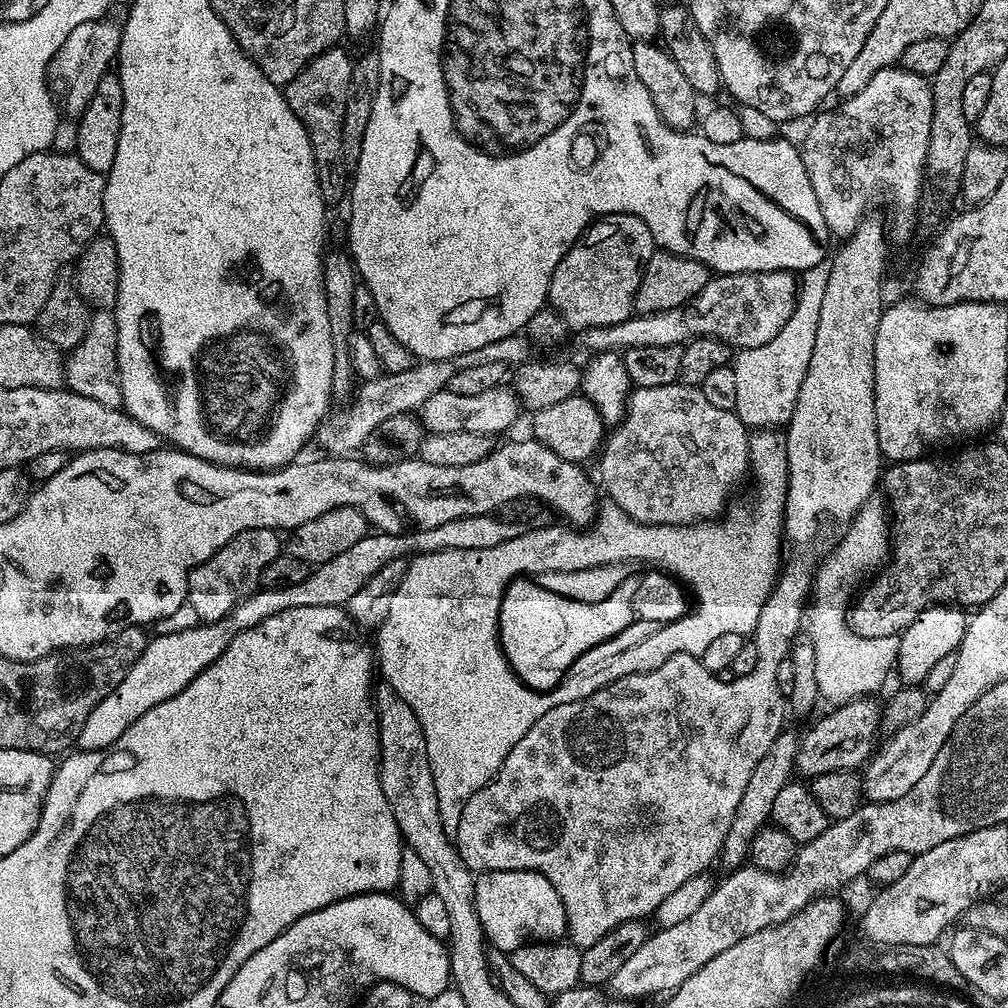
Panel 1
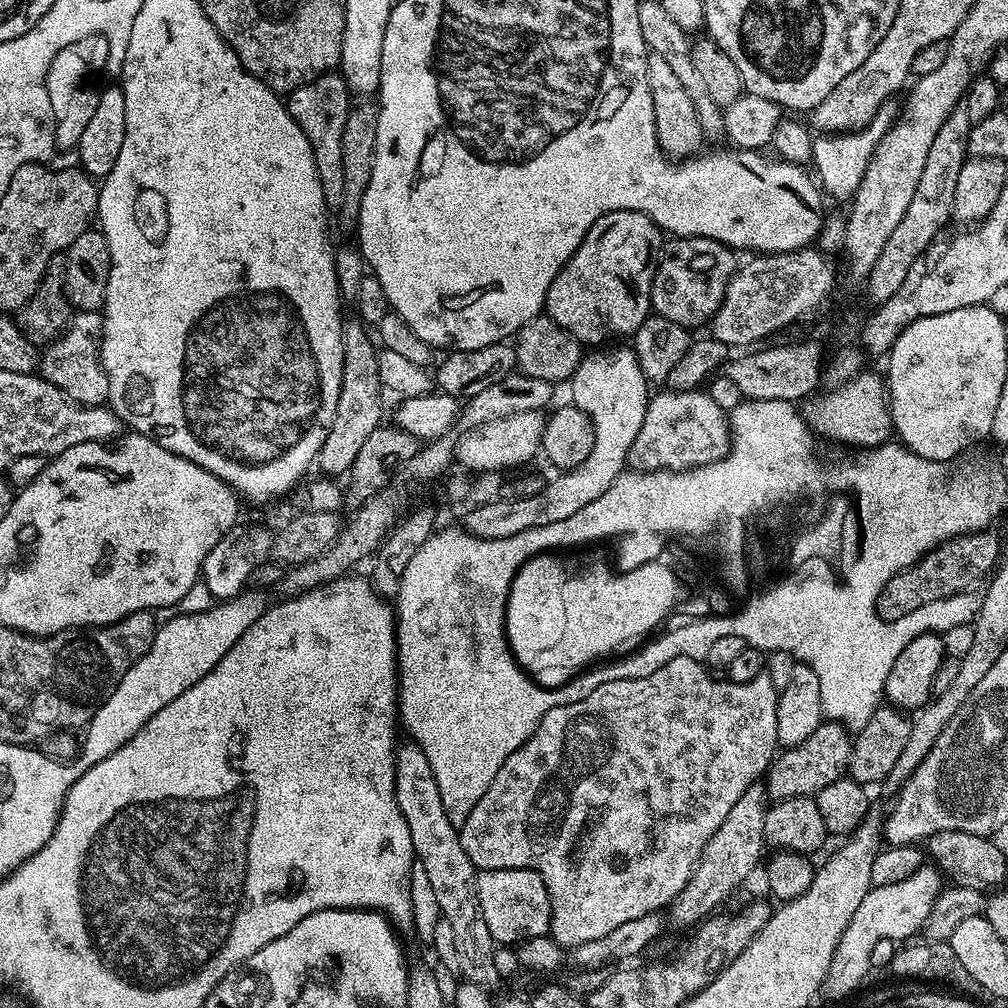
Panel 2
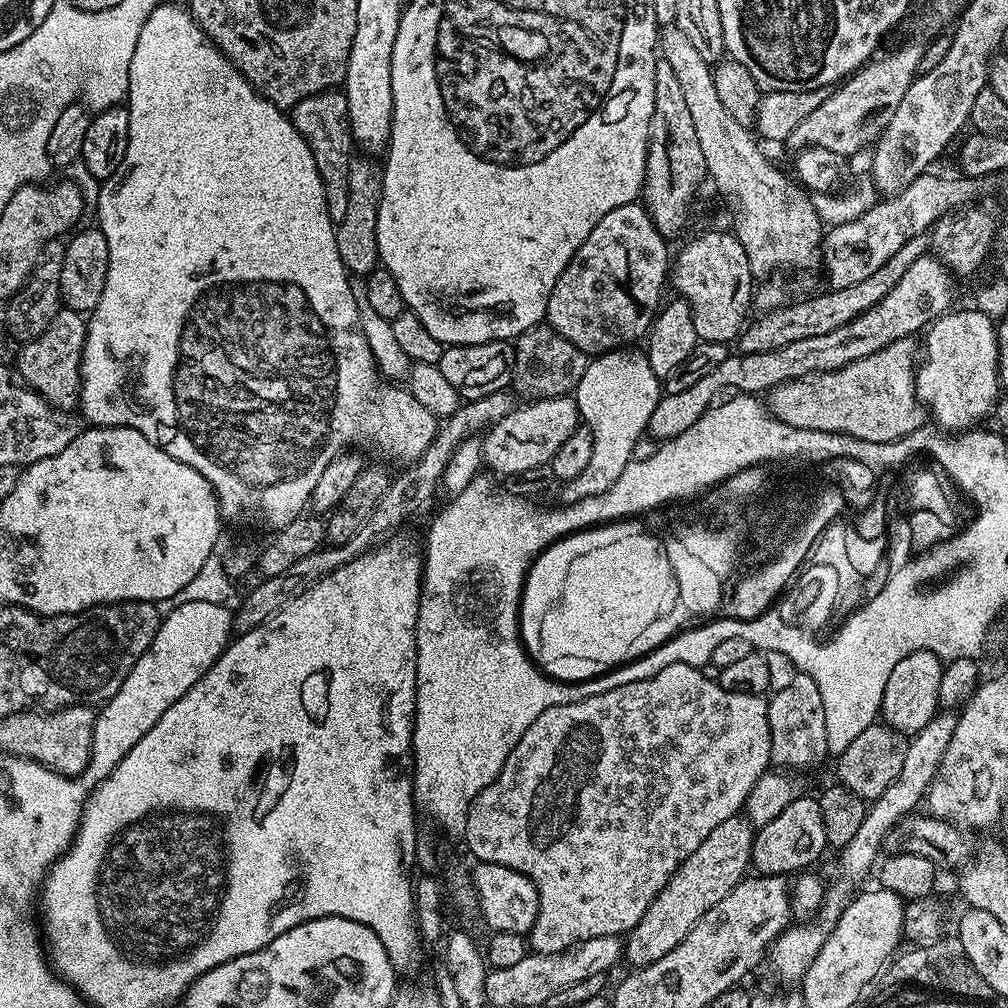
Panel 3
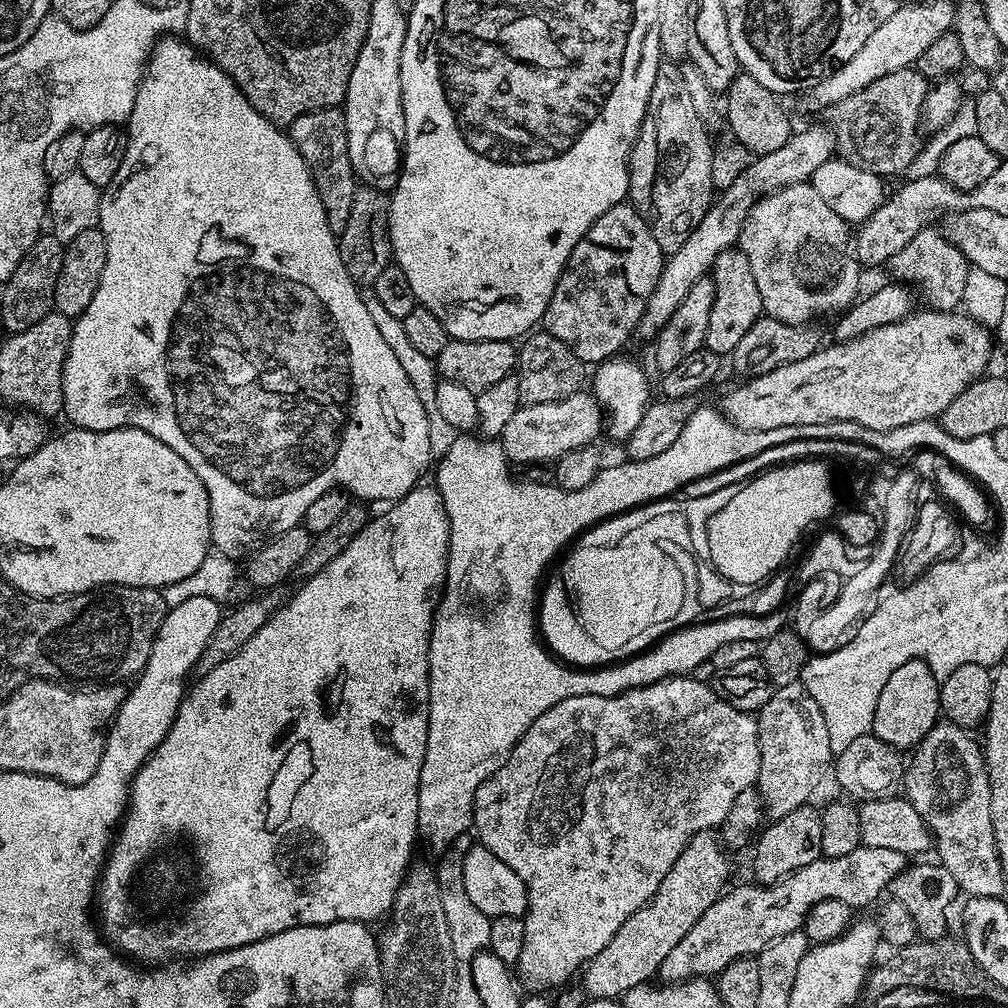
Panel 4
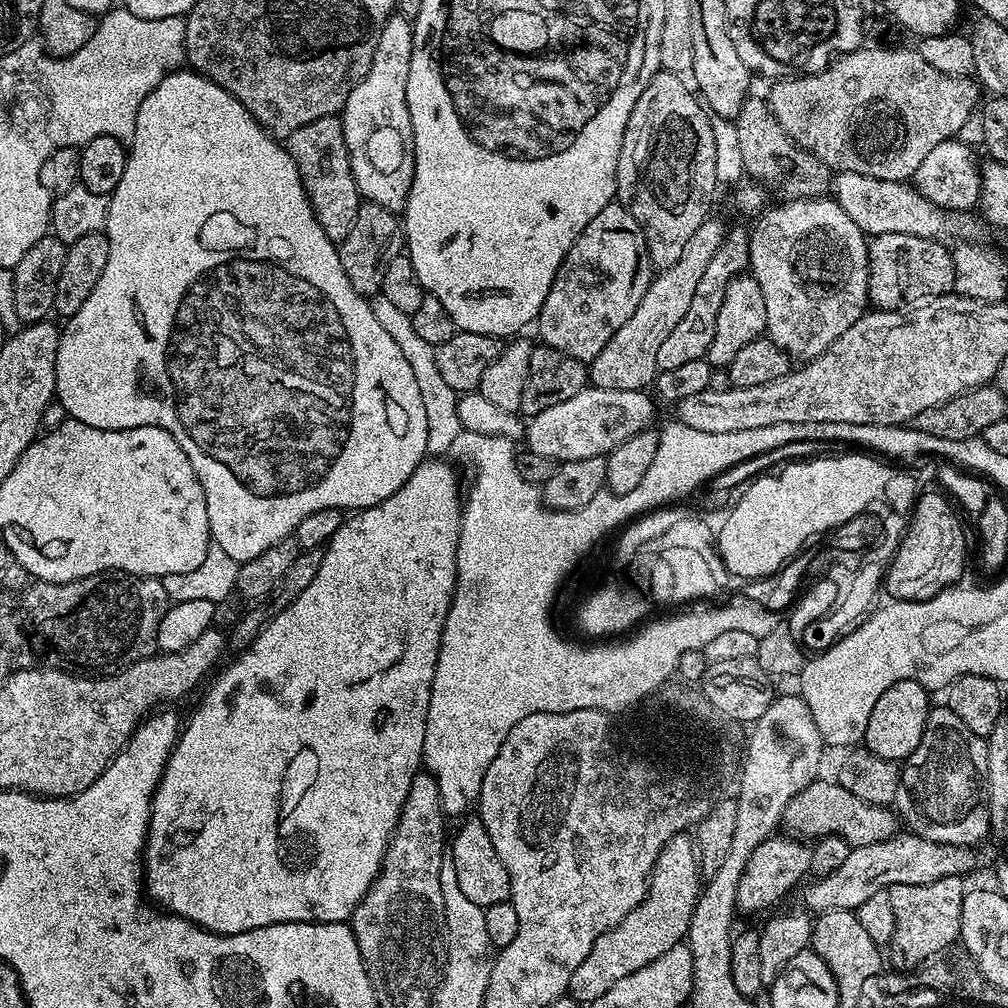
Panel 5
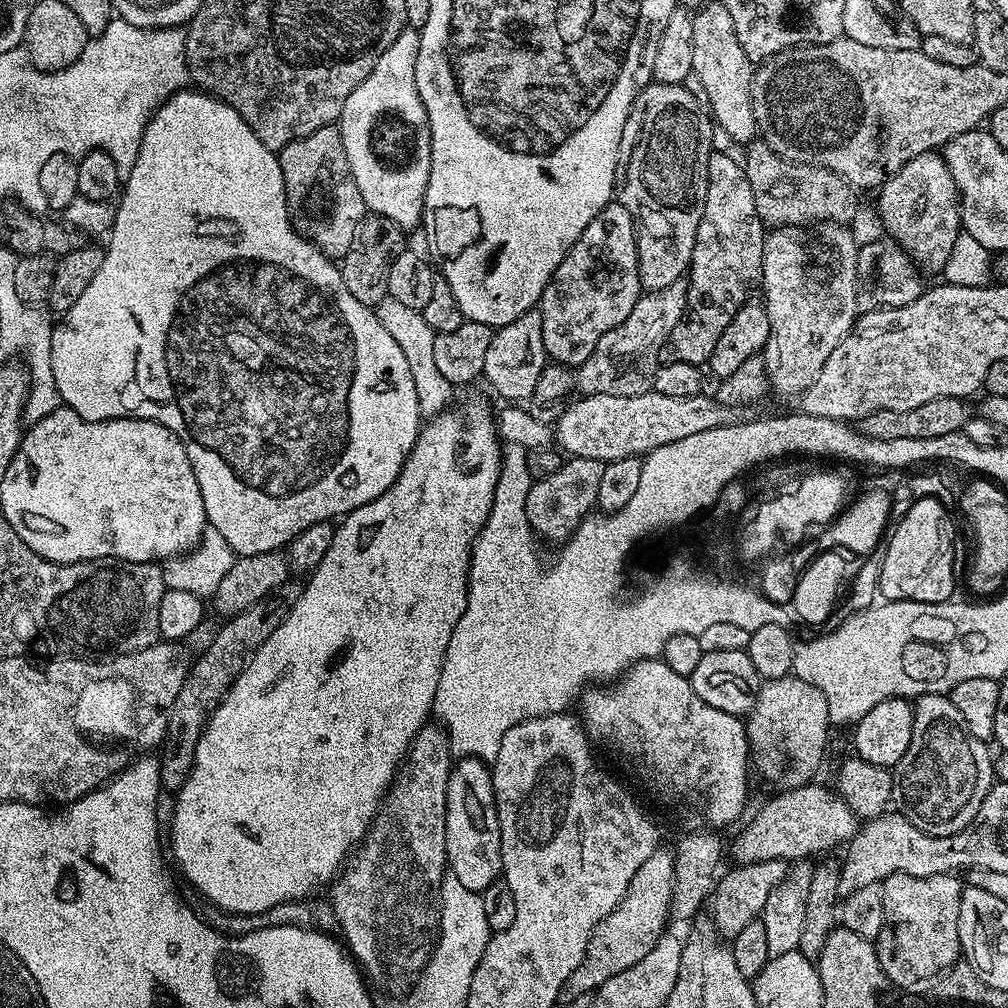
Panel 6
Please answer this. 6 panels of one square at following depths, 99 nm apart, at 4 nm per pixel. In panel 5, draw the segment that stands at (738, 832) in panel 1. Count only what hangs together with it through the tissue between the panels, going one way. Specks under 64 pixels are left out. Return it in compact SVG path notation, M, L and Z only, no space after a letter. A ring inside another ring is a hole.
M681 834L670 838L654 862L652 875L648 878L648 893L630 914L626 914L626 918L622 918L622 922L618 922L618 926L606 930L606 934L594 942L590 954L582 958L582 966L574 970L567 995L587 1006L594 998L602 998L602 994L626 978L626 974L642 970L642 966L666 954L670 946L681 943L688 935L690 918L700 901L701 891L700 861L693 837Z

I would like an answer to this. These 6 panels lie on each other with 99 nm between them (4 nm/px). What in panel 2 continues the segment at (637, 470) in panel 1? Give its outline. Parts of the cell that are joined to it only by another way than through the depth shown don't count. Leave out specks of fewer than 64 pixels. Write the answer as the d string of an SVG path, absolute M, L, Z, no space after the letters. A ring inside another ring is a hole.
M660 390L648 401L642 430L630 446L628 459L633 469L641 472L683 472L723 460L732 445L732 430L728 426L729 413L720 409L704 390L674 392Z

